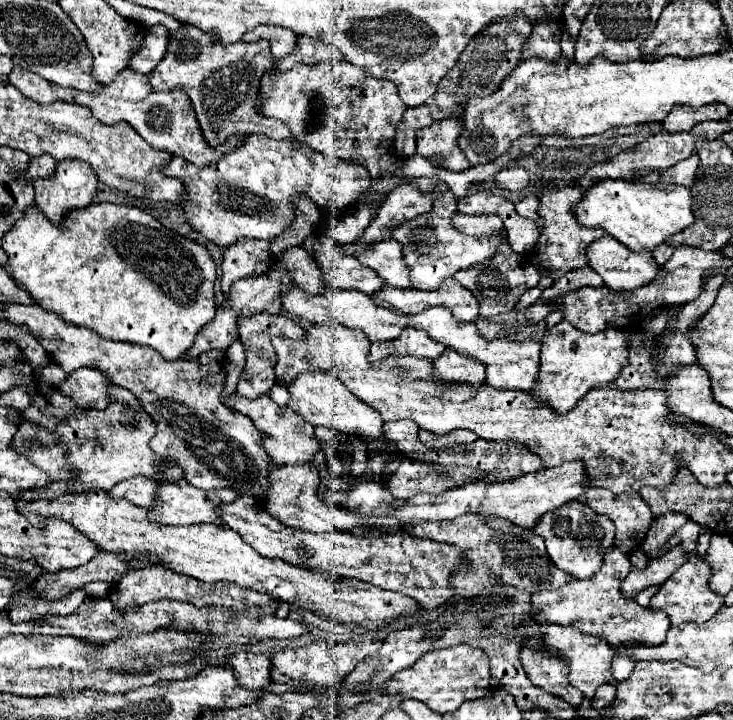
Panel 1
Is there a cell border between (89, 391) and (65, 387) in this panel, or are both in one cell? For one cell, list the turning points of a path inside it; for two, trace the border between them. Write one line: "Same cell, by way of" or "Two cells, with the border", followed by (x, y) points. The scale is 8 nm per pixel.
Same cell, by way of (77, 390)

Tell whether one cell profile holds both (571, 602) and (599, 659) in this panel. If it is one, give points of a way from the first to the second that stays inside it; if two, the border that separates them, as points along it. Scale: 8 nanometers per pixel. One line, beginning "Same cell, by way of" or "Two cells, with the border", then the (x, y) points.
Two cells, with the border (531, 617), (541, 625), (560, 625), (566, 628), (575, 628), (582, 634), (605, 638), (615, 651)

